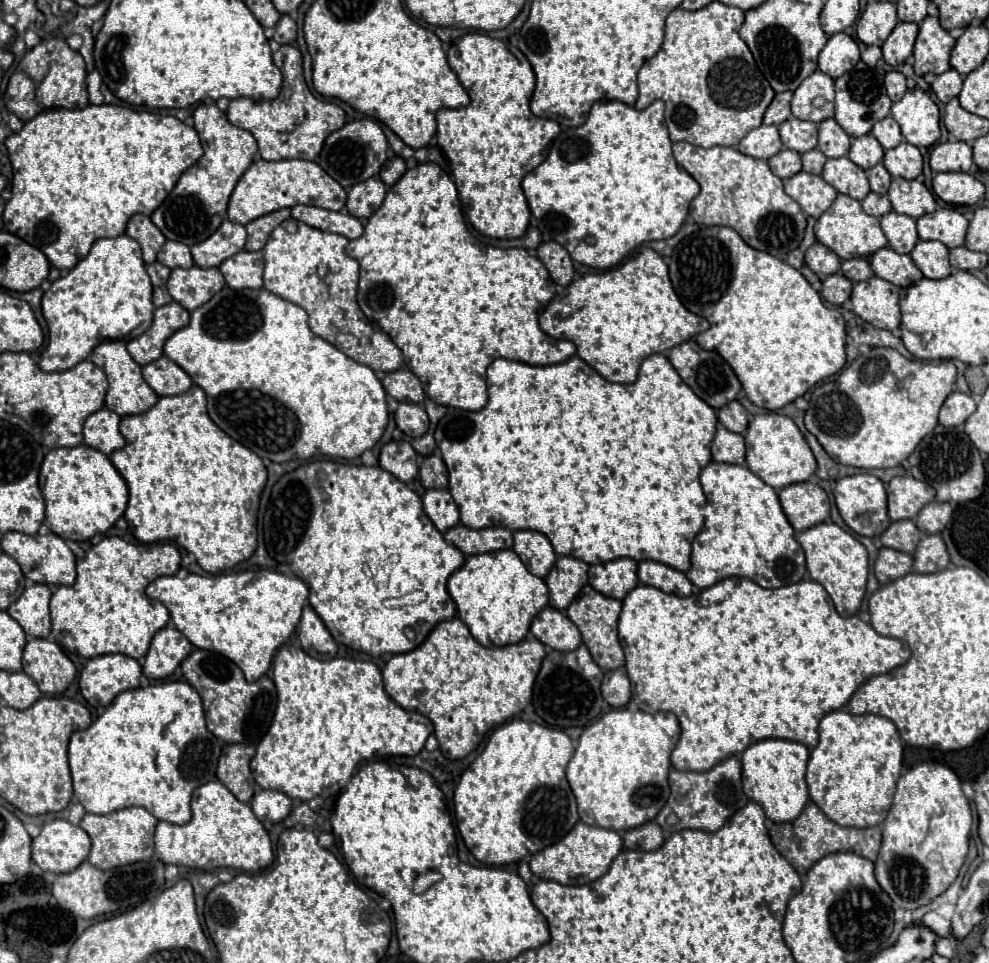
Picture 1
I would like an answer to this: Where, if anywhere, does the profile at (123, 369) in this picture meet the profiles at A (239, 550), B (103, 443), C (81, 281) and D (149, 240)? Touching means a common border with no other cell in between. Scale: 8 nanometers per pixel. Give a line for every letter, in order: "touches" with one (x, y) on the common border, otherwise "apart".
A: touches (142, 412)
B: touches (112, 411)
C: touches (104, 340)
D: apart

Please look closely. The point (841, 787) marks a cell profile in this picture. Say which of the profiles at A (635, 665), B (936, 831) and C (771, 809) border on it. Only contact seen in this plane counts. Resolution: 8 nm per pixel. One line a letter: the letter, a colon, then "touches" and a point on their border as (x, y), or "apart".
A: touches (820, 720)
B: touches (892, 796)
C: touches (805, 775)

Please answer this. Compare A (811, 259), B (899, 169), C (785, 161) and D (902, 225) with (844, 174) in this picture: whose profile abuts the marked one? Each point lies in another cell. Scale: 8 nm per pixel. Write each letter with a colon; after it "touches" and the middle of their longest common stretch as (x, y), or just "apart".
A: apart
B: apart
C: apart
D: apart

